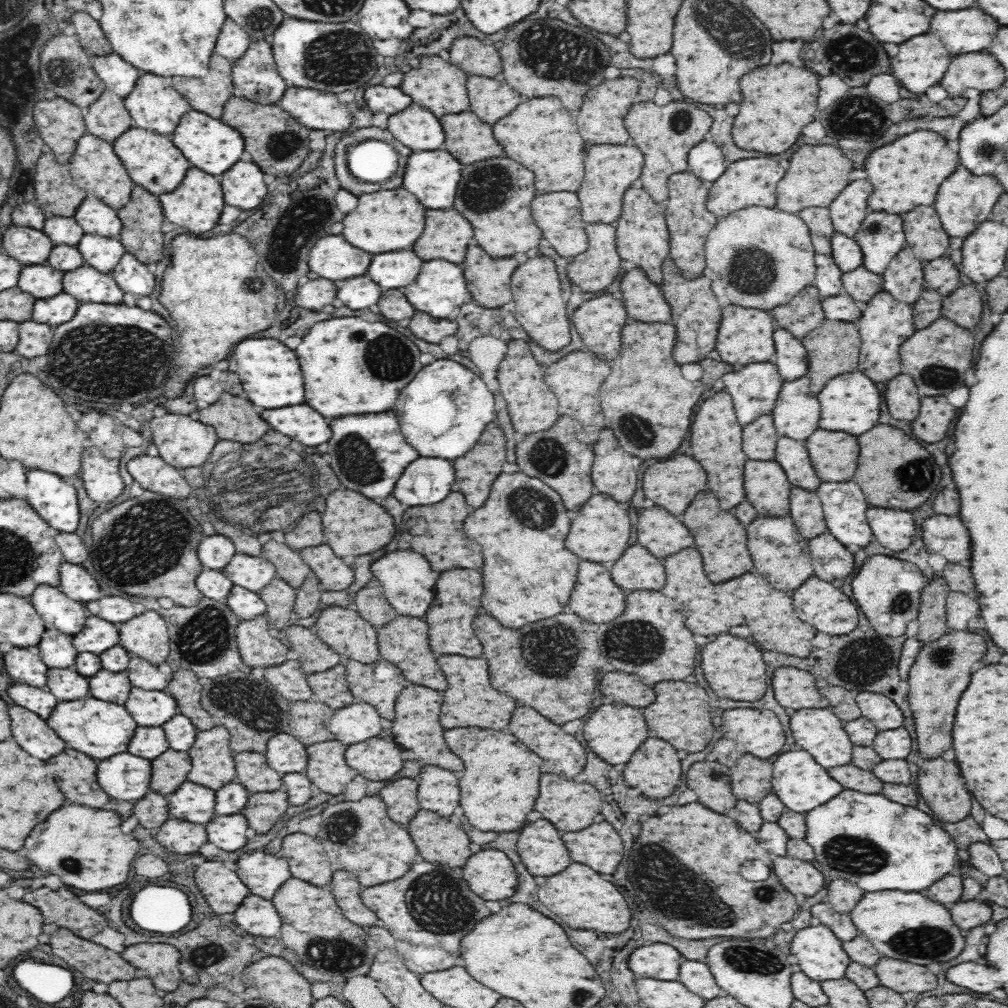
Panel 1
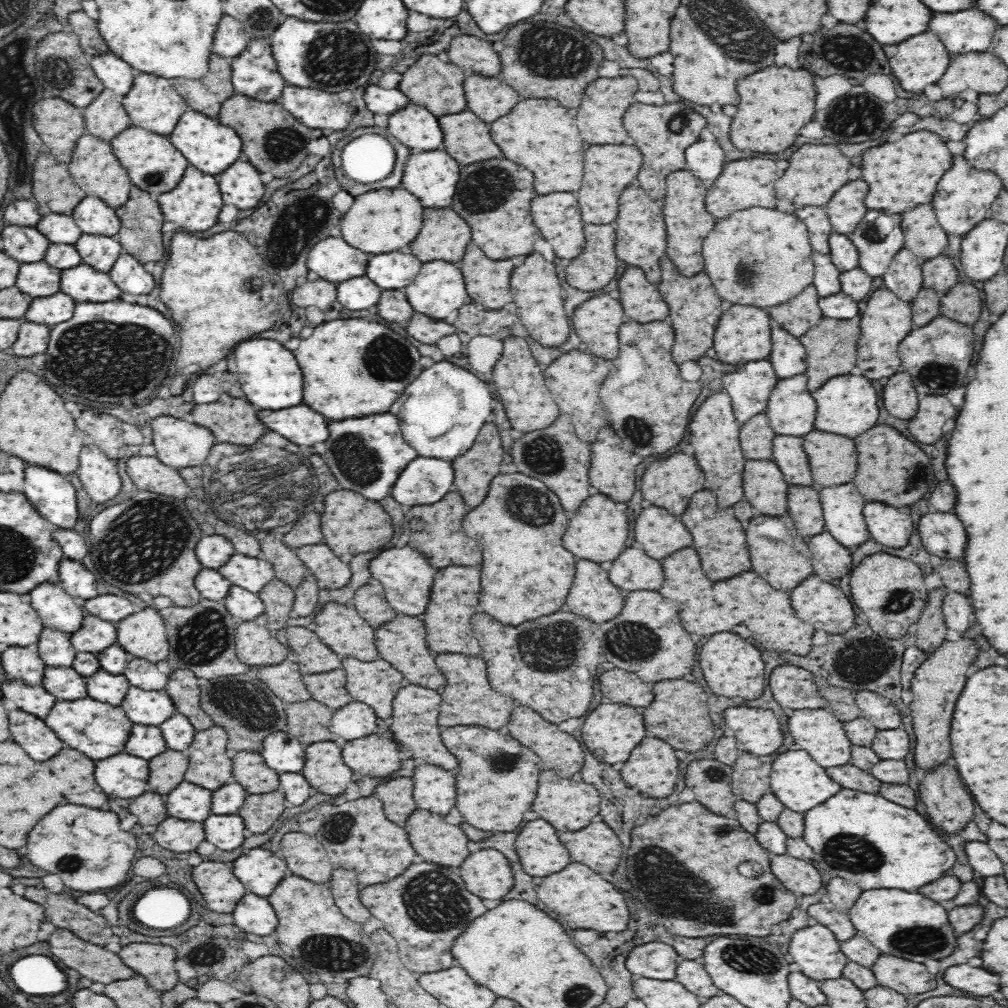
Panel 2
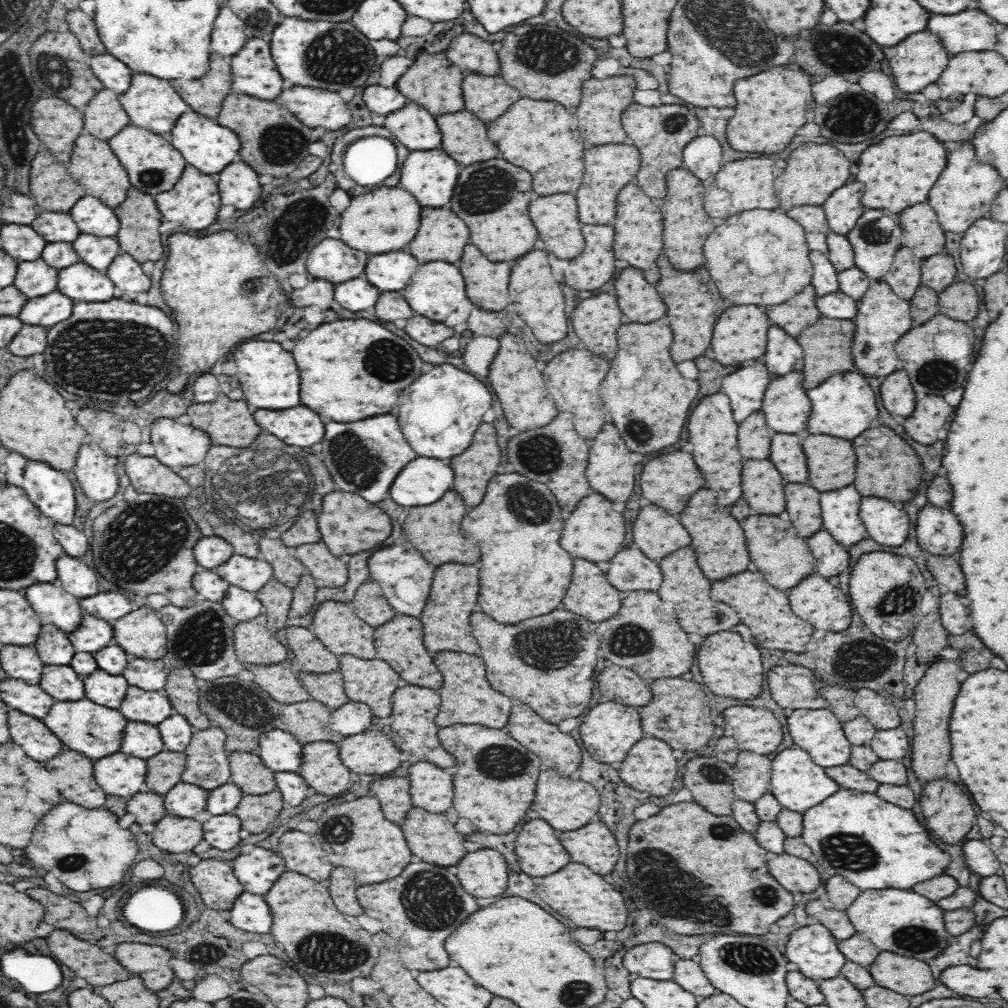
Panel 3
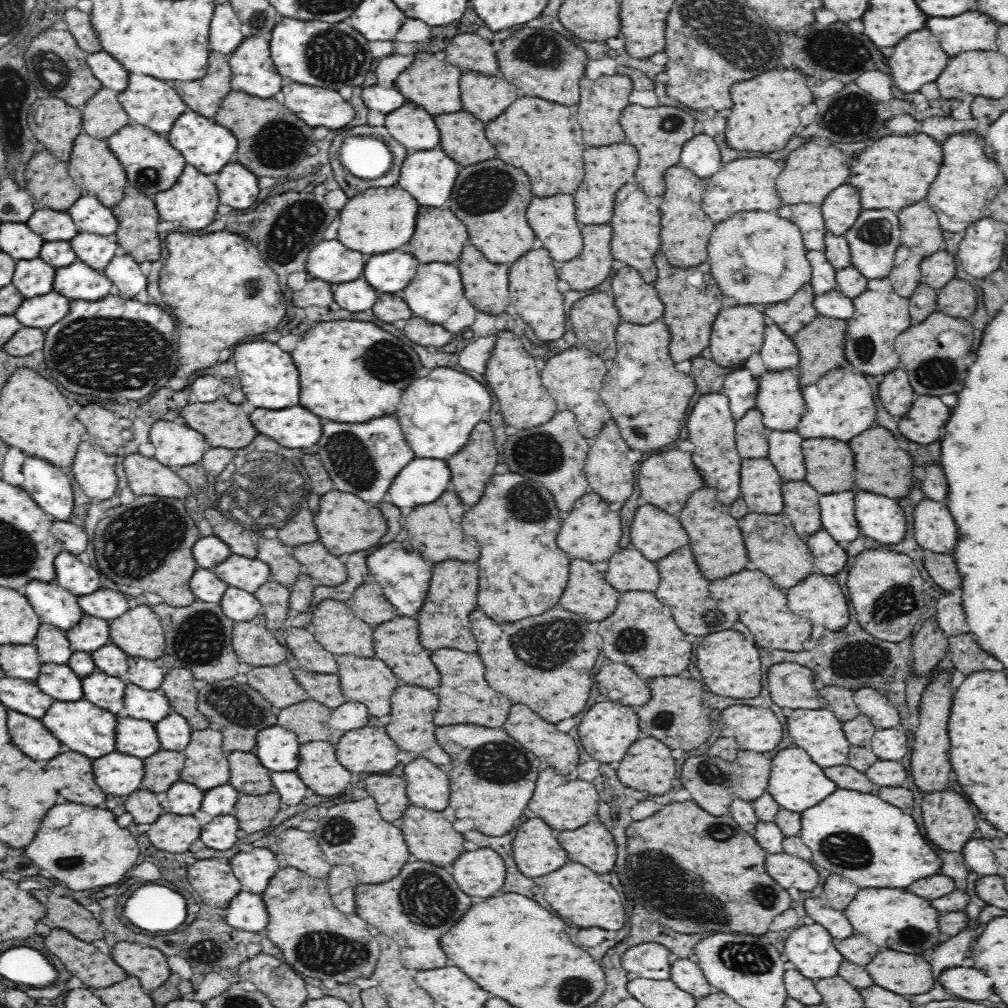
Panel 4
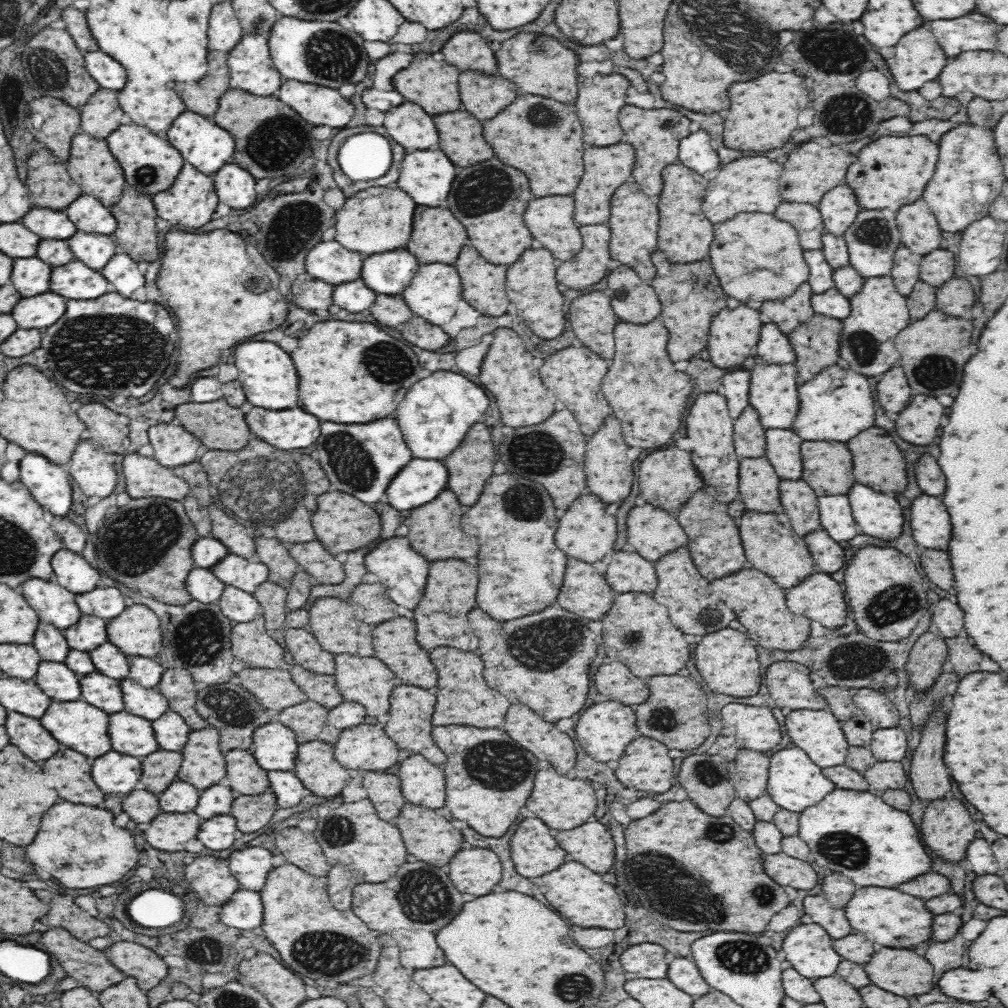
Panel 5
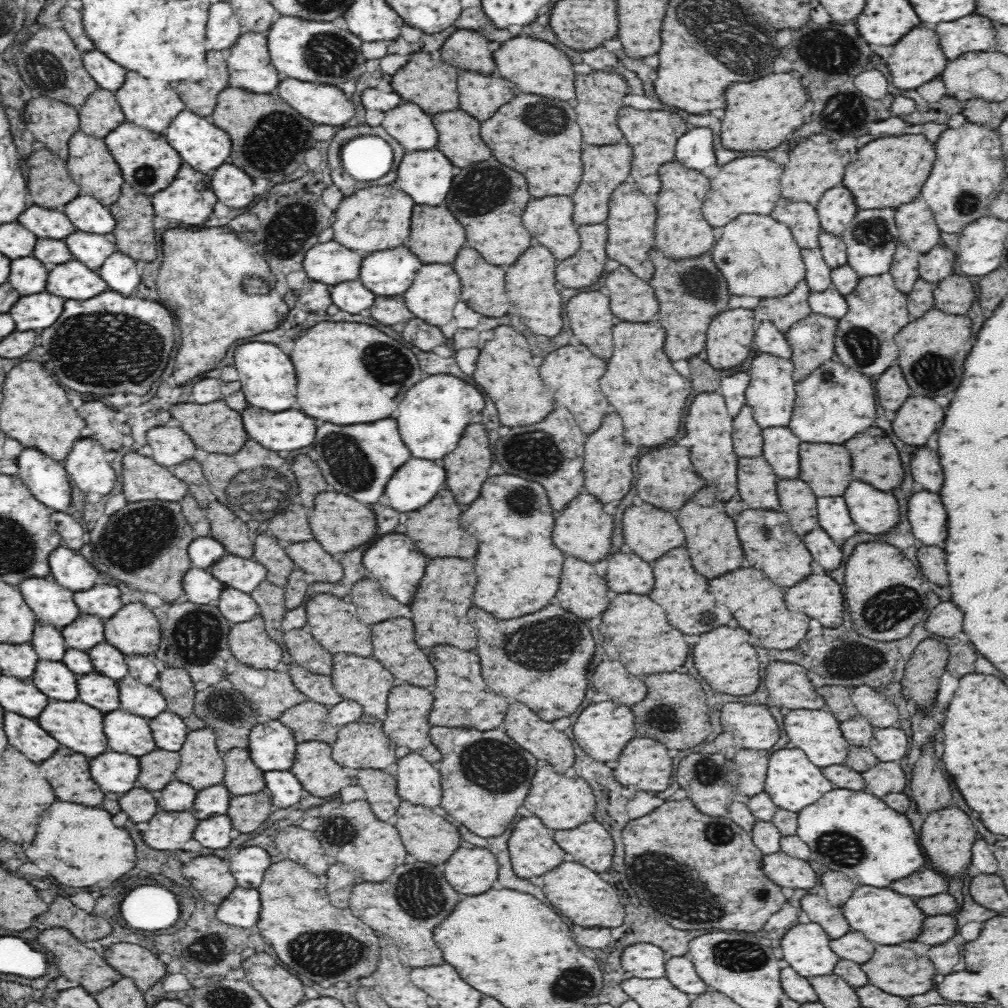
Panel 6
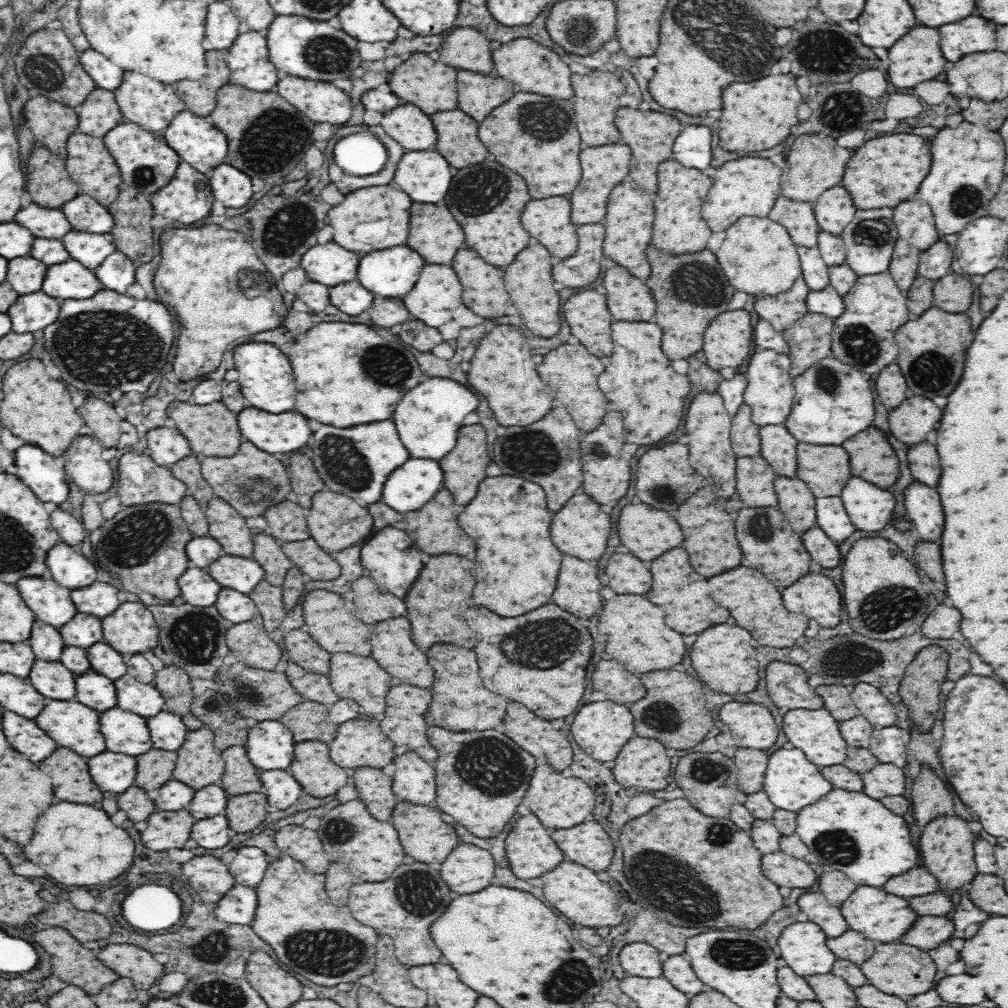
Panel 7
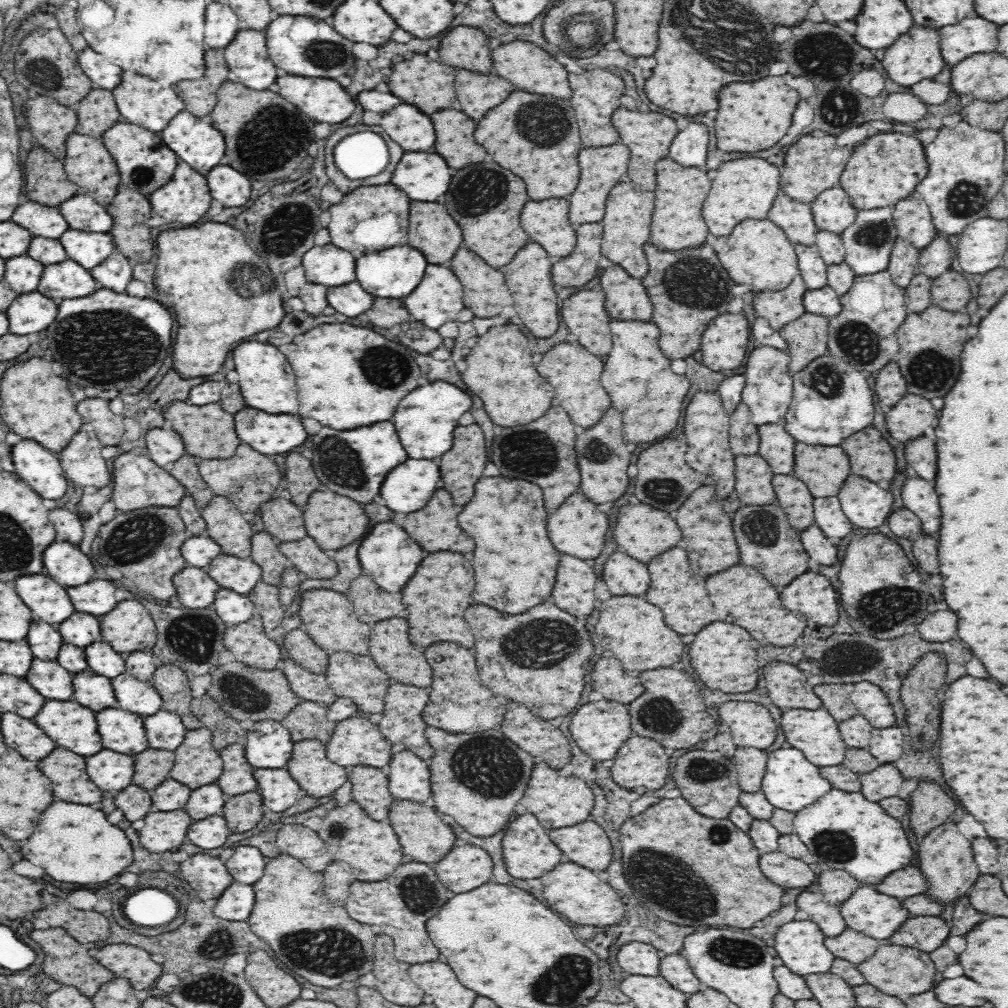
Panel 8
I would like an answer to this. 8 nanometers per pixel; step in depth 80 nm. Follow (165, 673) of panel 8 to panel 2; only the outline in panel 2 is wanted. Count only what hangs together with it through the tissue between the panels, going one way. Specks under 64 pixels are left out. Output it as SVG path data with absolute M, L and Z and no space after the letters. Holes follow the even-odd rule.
M191 670L171 672L164 689L174 701L177 713L187 716L197 731L208 730L215 725L212 717L201 707L198 677Z

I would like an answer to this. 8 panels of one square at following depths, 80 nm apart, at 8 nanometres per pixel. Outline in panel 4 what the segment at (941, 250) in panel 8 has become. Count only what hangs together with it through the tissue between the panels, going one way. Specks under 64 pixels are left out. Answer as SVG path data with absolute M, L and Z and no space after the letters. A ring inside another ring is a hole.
M943 247L930 256L923 257L920 263L921 282L933 289L942 288L956 276L954 256Z

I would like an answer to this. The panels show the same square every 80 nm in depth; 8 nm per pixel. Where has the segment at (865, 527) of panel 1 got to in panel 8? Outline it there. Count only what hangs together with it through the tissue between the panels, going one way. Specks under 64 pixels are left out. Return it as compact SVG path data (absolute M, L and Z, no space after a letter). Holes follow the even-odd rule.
M816 498L814 500L815 524L831 540L837 541L852 532L853 524L844 516L840 510L838 498Z

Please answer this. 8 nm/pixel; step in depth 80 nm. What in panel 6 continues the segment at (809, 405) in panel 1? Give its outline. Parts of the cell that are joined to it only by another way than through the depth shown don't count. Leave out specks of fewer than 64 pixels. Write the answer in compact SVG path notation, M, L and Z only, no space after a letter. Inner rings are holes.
M762 353L752 360L752 364L747 370L750 381L745 392L745 401L754 410L753 418L762 428L788 426L788 422L792 418L792 410L794 410L794 398L796 398L795 384L792 380L793 371L794 365L790 359L768 358L768 354Z

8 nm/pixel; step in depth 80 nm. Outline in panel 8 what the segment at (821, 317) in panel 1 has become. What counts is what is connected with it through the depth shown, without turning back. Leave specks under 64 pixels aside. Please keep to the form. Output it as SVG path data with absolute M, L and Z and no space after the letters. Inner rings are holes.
M796 275L782 290L756 291L752 300L755 314L769 320L770 326L778 331L805 313L803 296L807 289L801 275Z

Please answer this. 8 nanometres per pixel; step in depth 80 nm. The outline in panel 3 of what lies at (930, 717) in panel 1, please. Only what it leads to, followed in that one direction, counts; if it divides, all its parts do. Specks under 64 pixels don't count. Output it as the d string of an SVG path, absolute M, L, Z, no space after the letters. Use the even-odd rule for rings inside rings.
M954 660L934 662L926 676L920 680L915 689L915 720L913 721L914 738L912 738L911 766L922 784L929 783L932 778L946 778L946 768L950 762L950 738L948 738L948 722L954 706L954 698L960 690L960 682L956 680L960 668Z

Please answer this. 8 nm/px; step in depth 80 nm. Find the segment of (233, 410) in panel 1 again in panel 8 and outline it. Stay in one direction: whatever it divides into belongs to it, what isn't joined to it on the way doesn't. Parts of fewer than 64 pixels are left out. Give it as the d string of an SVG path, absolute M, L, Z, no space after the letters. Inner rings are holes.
M172 402L164 410L164 418L172 422L174 430L184 438L188 455L202 459L210 458L230 458L236 452L240 440L234 432L234 420L232 414L224 412L220 404L206 404L206 406L196 406L186 404L186 402Z

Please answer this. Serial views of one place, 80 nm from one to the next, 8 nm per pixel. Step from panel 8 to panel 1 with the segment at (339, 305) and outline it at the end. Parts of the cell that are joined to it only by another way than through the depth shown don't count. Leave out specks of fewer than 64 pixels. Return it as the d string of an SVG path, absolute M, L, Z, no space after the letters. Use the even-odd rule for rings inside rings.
M370 276L348 278L344 282L336 282L336 286L338 298L344 302L344 306L352 310L364 310L378 304L380 286L376 286L376 282L372 282Z

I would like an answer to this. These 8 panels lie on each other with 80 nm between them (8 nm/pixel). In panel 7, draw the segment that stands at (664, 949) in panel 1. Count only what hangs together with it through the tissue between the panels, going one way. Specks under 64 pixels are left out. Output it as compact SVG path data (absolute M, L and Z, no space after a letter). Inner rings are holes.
M645 942L626 944L619 952L619 965L623 971L642 978L662 976L660 951Z

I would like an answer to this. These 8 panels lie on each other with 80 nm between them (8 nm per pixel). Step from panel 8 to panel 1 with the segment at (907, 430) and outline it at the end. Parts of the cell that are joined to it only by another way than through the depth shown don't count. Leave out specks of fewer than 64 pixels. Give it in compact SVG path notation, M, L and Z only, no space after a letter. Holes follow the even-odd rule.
M944 396L924 398L920 416L912 422L912 430L918 438L930 444L940 442L946 438L952 422L956 420L956 412L958 410Z

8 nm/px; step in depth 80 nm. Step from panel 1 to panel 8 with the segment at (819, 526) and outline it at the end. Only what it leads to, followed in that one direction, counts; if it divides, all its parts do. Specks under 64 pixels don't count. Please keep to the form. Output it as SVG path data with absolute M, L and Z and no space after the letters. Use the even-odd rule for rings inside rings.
M774 476L772 478L774 490L776 490L776 503L788 514L788 522L798 532L815 524L812 500L814 496L806 488L804 482L800 482L794 476Z

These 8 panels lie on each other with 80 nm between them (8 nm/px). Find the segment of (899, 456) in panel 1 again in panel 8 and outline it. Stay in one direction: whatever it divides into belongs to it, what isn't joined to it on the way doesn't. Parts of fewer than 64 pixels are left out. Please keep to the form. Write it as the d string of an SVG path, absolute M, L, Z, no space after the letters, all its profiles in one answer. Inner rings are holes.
M876 428L860 430L860 434L852 434L852 438L846 438L840 446L844 446L846 454L850 456L852 474L866 476L872 482L894 480L894 452Z

